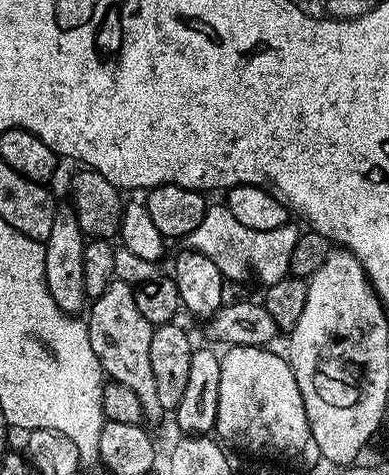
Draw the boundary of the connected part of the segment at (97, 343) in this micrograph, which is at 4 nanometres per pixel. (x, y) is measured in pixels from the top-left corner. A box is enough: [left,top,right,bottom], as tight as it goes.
[89,279,164,422]

